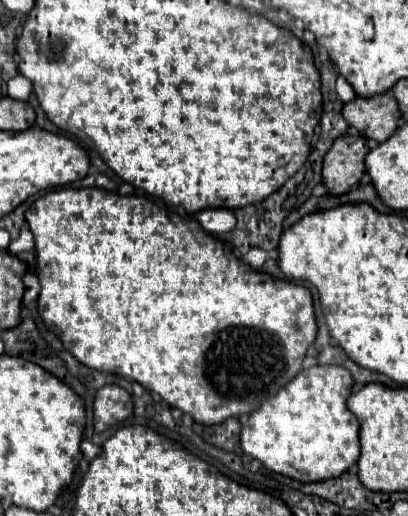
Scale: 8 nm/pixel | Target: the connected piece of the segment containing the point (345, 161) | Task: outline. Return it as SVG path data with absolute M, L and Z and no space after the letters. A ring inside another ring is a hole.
M341 135L333 143L323 161L323 185L329 195L339 197L359 183L367 151L367 141L361 135Z

